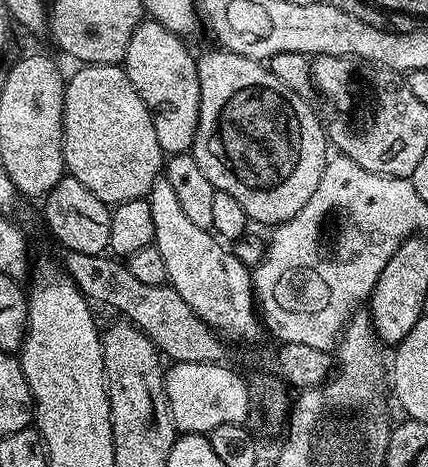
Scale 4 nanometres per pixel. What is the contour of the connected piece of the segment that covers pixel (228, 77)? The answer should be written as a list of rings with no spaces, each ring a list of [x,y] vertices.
[[[215,50],[206,52],[204,56],[201,54],[196,61],[198,81],[200,82],[200,117],[190,154],[198,161],[202,173],[206,173],[210,185],[214,185],[222,193],[230,193],[230,197],[234,197],[234,201],[238,201],[238,205],[242,205],[242,209],[246,209],[249,220],[253,224],[272,223],[271,225],[279,225],[290,221],[290,217],[294,217],[294,213],[298,213],[298,209],[302,209],[302,205],[306,205],[306,201],[310,201],[314,189],[318,189],[318,181],[322,181],[322,169],[327,165],[330,155],[330,144],[325,124],[312,112],[312,107],[308,104],[309,100],[294,89],[286,89],[286,85],[282,85],[282,81],[278,81],[278,77],[274,77],[272,70],[263,62],[247,59],[233,51]]]

